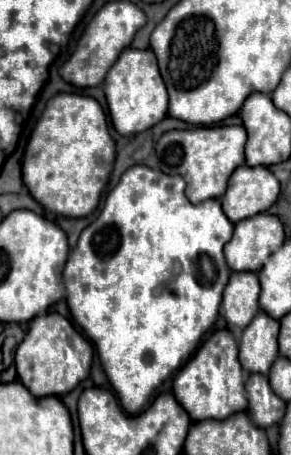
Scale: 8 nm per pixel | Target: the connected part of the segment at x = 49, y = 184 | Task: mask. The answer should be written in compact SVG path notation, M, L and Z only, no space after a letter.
M59 93L47 101L37 121L23 161L23 181L29 193L49 211L65 217L87 217L99 205L103 187L115 163L115 141L109 135L101 105L87 95Z

